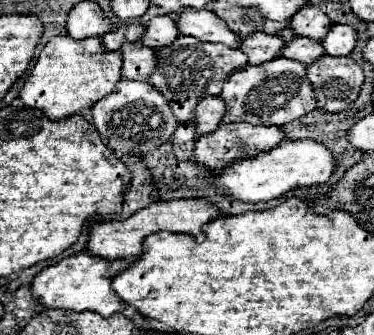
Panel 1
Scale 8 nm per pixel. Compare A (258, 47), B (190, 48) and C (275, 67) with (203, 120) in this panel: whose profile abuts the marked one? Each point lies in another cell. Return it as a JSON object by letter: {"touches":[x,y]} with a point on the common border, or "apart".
{"A":"apart","B":{"touches":[202,100]},"C":{"touches":[225,106]}}

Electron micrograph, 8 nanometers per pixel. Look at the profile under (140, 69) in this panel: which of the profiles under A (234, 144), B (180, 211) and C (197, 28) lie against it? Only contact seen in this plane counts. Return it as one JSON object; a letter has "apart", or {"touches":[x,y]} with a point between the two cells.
{"A":"apart","B":"apart","C":"apart"}

